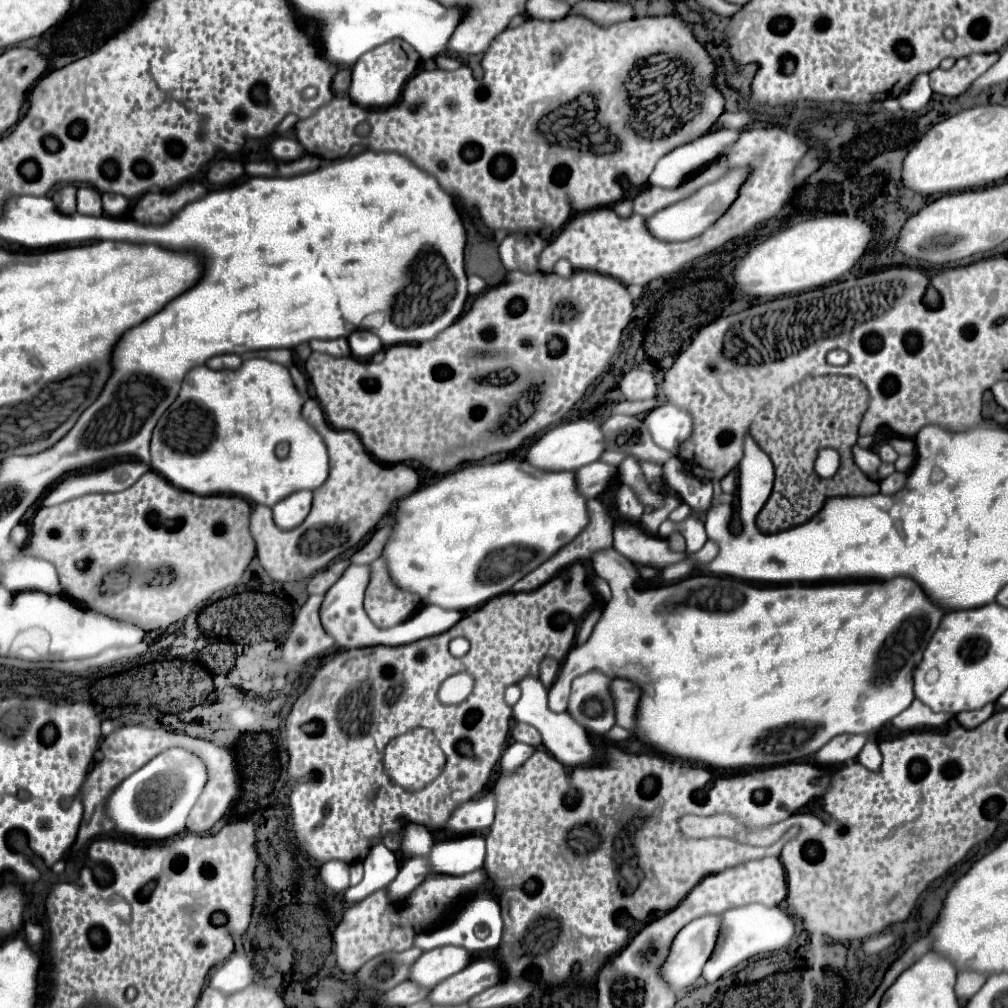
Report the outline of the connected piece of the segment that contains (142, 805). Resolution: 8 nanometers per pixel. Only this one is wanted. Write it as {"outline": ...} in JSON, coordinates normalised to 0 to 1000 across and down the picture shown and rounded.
{"outline":[[[169,742],[149,754],[143,762],[127,770],[107,792],[105,808],[111,812],[115,825],[135,833],[165,833],[185,823],[185,810],[198,792],[206,776],[204,758],[183,742]]]}

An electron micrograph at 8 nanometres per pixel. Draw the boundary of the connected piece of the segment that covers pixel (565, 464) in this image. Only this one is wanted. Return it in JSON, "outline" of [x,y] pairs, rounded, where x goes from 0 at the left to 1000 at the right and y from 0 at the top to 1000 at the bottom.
{"outline":[[[573,417],[573,419],[563,419],[563,421],[556,421],[550,423],[548,427],[544,427],[540,433],[536,433],[528,444],[522,450],[522,456],[532,460],[532,464],[540,464],[540,466],[573,466],[581,460],[587,460],[591,456],[595,456],[597,448],[601,446],[601,438],[599,438],[599,431],[595,427],[595,419],[589,417]]]}

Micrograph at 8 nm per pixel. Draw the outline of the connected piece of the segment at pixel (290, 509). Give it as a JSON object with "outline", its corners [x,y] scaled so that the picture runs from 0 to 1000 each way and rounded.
{"outline":[[[308,486],[292,488],[282,496],[278,496],[276,500],[272,500],[270,504],[272,518],[280,526],[290,526],[302,518],[308,504],[310,504],[310,488]]]}

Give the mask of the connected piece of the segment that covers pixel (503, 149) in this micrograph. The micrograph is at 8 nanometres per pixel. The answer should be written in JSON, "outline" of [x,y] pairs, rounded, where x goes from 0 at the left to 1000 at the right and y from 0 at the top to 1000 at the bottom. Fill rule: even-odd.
{"outline":[[[565,14],[552,22],[526,18],[514,28],[502,28],[496,36],[492,36],[492,40],[488,40],[484,52],[480,54],[478,79],[472,79],[464,65],[458,65],[450,71],[419,69],[403,81],[399,91],[401,99],[397,99],[395,103],[363,111],[347,97],[331,97],[312,115],[298,119],[294,123],[294,135],[308,153],[323,157],[325,149],[325,157],[329,159],[345,155],[355,143],[373,151],[389,149],[401,153],[415,167],[433,175],[433,179],[444,192],[456,196],[462,204],[472,204],[476,216],[488,228],[534,230],[536,226],[546,224],[550,230],[554,230],[569,212],[607,204],[627,194],[627,190],[633,190],[643,181],[651,161],[659,153],[706,129],[708,121],[718,111],[718,95],[707,83],[706,72],[709,69],[704,54],[690,40],[687,24],[673,16],[627,18],[623,22],[607,24],[603,28],[597,28],[575,14]],[[591,115],[597,123],[605,127],[621,127],[621,139],[619,135],[611,137],[607,129],[599,127],[591,119]]]}

